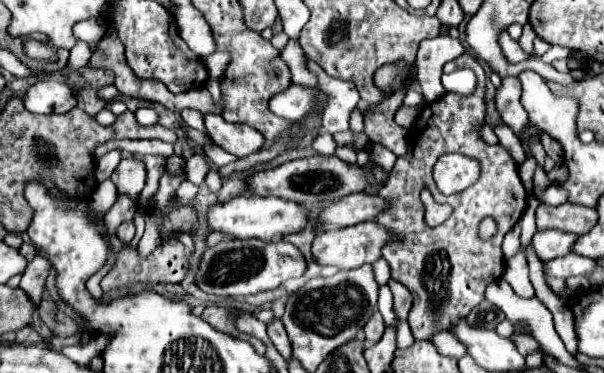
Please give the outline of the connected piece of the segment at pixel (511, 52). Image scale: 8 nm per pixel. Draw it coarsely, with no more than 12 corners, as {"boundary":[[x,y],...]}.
{"boundary":[[502,33],[502,49],[510,63],[538,59],[536,53],[526,53],[522,47]]}

